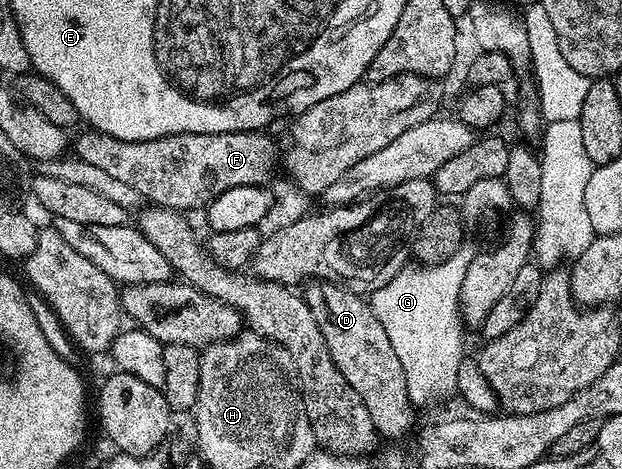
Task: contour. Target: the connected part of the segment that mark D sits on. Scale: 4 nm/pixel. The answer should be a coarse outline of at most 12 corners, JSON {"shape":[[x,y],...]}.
{"shape":[[312,281],[322,341],[381,440],[412,431],[402,361],[363,295]]}

